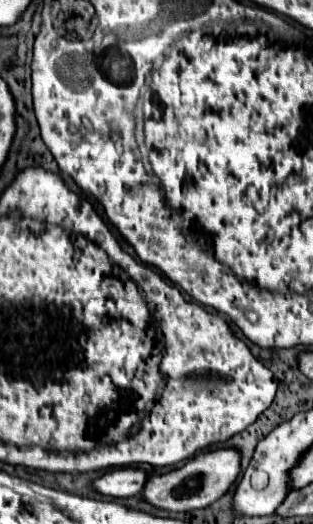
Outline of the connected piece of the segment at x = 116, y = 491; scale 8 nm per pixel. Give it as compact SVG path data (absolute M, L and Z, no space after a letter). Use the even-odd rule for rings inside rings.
M119 467L119 469L111 469L103 477L99 477L93 483L93 487L103 495L127 499L127 497L143 493L147 479L149 479L149 473L145 469Z

